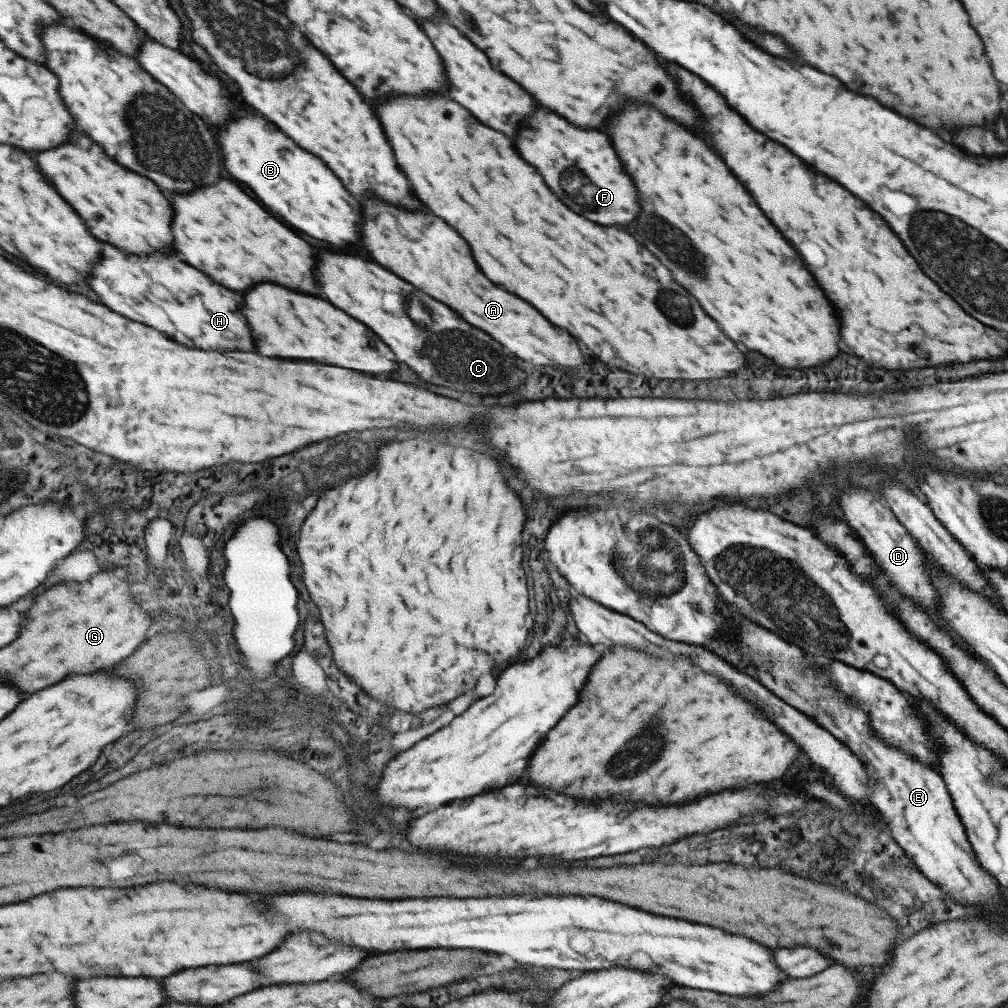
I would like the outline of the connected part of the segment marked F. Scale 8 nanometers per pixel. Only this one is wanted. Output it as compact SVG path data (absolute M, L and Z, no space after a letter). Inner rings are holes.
M537 110L527 118L527 126L519 130L515 140L519 156L531 164L547 184L547 188L575 214L599 224L629 224L639 214L637 192L625 174L611 142L597 130L577 130L563 118L547 110ZM561 170L561 172L553 172Z

